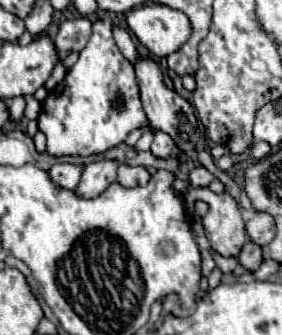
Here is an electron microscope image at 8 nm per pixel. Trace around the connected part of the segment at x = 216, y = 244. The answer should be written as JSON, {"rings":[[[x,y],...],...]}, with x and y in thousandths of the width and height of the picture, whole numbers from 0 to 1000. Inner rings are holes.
{"rings":[[[674,555],[652,588],[688,600],[727,597],[741,609],[720,675],[748,740],[784,764],[848,764],[862,728],[876,722],[876,693],[848,609],[819,591],[819,579],[762,579],[738,558]]]}

